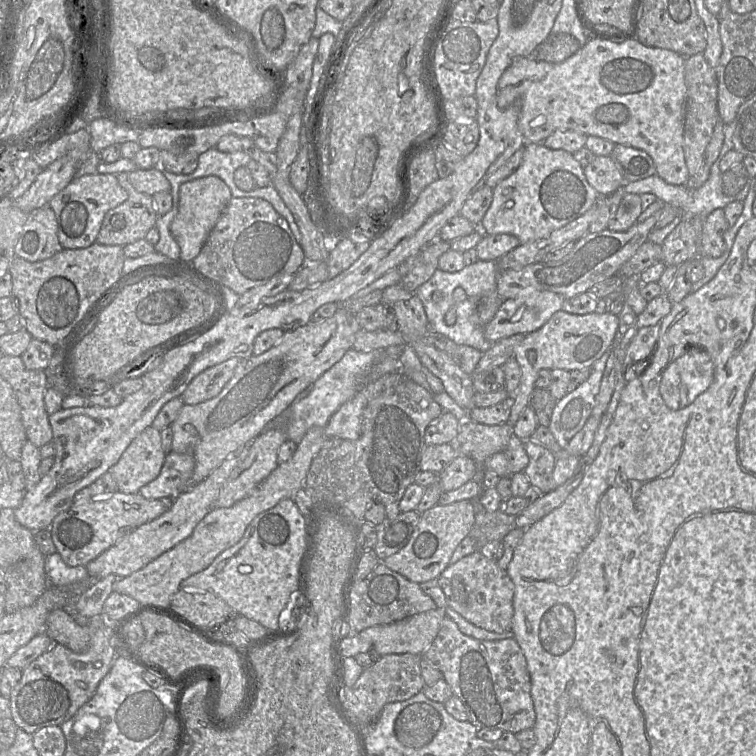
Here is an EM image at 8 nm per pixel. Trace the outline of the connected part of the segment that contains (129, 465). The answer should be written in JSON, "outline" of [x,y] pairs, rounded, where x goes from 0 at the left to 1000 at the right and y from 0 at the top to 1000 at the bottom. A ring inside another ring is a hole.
{"outline":[[[198,563],[177,579],[143,626],[155,639],[156,649],[179,653],[210,630],[220,602],[213,571]]]}

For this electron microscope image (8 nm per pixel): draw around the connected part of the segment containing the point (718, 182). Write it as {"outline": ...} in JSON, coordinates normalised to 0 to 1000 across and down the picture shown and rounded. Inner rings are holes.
{"outline":[[[976,151],[975,155],[966,163],[960,164],[958,167],[958,185],[954,194],[952,204],[950,209],[946,212],[943,218],[939,224],[939,230],[934,241],[925,249],[915,250],[909,247],[907,245],[889,245],[882,241],[880,241],[874,234],[872,234],[869,230],[858,233],[856,235],[852,235],[849,238],[828,242],[825,245],[825,253],[828,255],[840,255],[844,258],[852,257],[852,255],[862,255],[865,257],[870,265],[878,267],[880,270],[886,270],[899,278],[902,284],[894,287],[889,294],[886,294],[884,298],[874,303],[865,303],[857,313],[857,317],[866,321],[876,324],[880,315],[893,303],[893,300],[898,296],[901,290],[906,287],[917,287],[917,288],[933,288],[937,286],[940,280],[943,280],[947,276],[958,276],[963,270],[972,267],[972,266],[980,266],[983,267],[984,263],[988,261],[992,246],[985,246],[979,255],[976,255],[974,259],[960,259],[955,254],[955,226],[952,225],[952,213],[956,209],[956,206],[966,198],[970,197],[970,176],[972,173],[972,169],[976,164]]]}

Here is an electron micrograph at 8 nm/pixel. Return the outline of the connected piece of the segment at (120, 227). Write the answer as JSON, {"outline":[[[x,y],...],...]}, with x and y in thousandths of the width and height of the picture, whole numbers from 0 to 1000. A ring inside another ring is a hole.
{"outline":[[[171,228],[152,230],[169,262],[144,278],[135,292],[127,320],[135,324],[165,325],[192,316],[196,306],[205,300],[209,284],[198,258],[183,254],[169,238]]]}

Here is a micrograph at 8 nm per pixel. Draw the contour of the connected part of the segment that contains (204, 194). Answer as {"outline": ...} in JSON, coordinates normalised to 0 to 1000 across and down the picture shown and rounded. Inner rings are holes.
{"outline":[[[287,233],[261,235],[239,245],[235,282],[225,296],[226,310],[238,327],[238,343],[257,344],[306,263],[304,249]]]}

